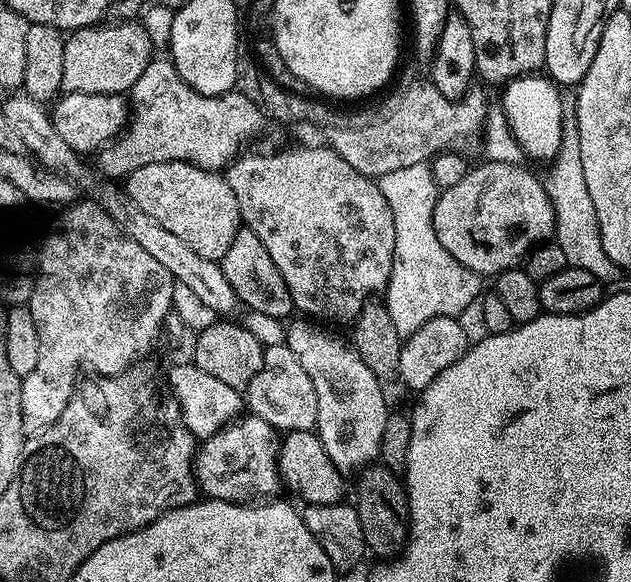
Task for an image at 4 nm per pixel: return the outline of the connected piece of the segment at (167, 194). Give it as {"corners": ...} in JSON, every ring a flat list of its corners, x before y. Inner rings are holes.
{"corners":[[185,161,138,167,126,178,126,190,130,199,154,222,178,235,187,247,208,260,219,262,242,227,238,199,234,199,227,180,219,172,211,173]]}

